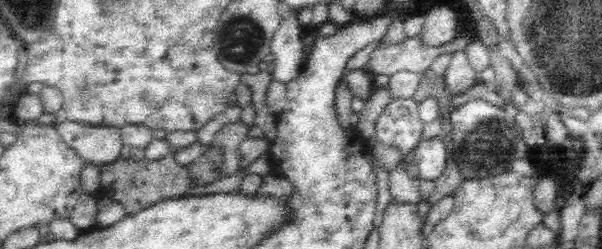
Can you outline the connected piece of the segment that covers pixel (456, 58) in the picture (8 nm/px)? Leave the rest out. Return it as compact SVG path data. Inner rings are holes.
M463 50L451 52L451 58L442 77L444 93L450 96L464 92L469 86L475 84L474 71L468 65L468 59Z

